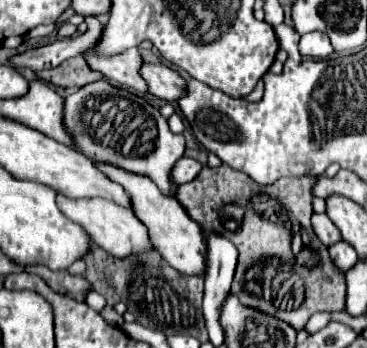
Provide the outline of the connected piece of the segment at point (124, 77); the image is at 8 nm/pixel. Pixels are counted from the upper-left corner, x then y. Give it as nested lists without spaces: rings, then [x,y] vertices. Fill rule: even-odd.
[[[128,49],[124,53],[112,55],[112,57],[104,57],[104,55],[94,55],[88,53],[84,55],[88,67],[92,71],[102,73],[108,81],[118,83],[120,87],[136,93],[136,95],[144,95],[146,93],[146,83],[140,77],[140,65],[142,65],[142,57],[138,53],[138,49]]]

